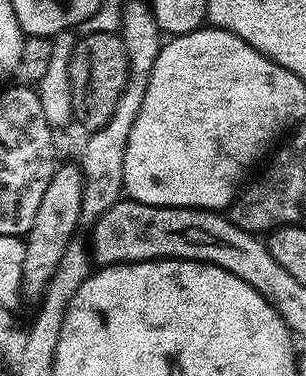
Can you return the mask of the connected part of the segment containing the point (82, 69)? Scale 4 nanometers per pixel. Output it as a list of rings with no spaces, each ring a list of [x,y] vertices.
[[[86,33],[77,40],[74,55],[70,59],[70,95],[72,96],[72,116],[75,124],[81,125],[84,131],[101,129],[110,123],[110,115],[114,115],[114,107],[118,107],[118,99],[126,87],[128,78],[128,56],[119,33]]]

